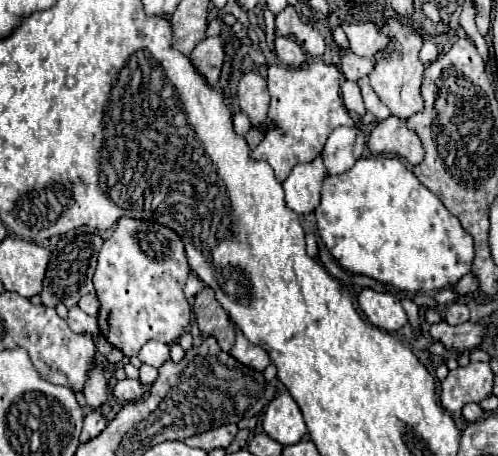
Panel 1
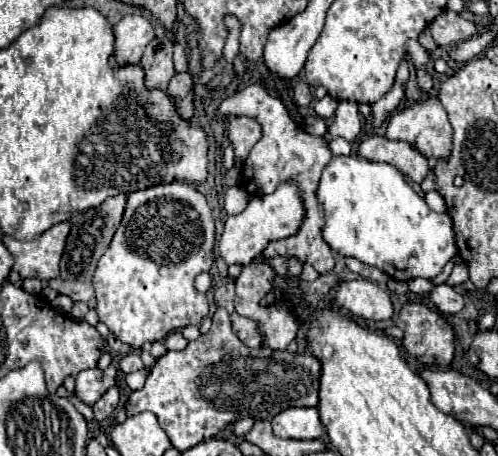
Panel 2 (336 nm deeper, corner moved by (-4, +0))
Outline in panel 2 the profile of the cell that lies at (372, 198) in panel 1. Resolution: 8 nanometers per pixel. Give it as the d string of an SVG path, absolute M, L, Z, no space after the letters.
M335 156L323 168L315 194L325 214L321 234L323 240L331 246L331 250L345 258L353 256L369 266L377 266L395 280L407 282L417 276L433 278L457 254L451 216L447 212L433 212L425 204L425 200L405 182L405 176L391 164L369 162L359 156Z

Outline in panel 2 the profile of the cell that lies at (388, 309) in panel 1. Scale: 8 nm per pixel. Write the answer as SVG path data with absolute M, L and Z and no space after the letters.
M355 278L337 284L335 302L355 316L367 320L387 320L393 316L393 304L385 288L377 282Z

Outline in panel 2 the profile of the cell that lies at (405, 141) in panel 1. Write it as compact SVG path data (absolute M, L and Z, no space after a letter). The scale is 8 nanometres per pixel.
M371 136L359 144L357 154L369 162L387 162L417 184L421 184L429 172L427 158L423 158L407 142L395 142L381 136Z

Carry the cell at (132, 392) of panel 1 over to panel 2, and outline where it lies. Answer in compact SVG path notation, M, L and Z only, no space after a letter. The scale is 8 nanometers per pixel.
M112 364L105 370L91 368L79 372L75 376L75 396L83 400L87 406L93 406L107 392L107 388L115 386L115 380L117 380L117 368Z

